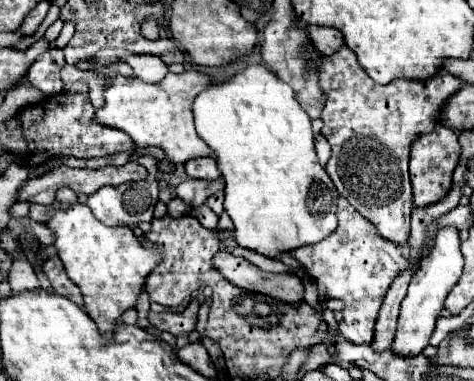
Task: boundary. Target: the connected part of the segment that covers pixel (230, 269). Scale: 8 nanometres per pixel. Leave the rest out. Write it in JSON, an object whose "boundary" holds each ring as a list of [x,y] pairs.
{"boundary":[[[221,251],[219,255],[215,255],[213,265],[225,279],[229,279],[233,285],[237,285],[241,289],[269,295],[269,297],[289,303],[289,305],[297,305],[303,301],[305,289],[297,275],[265,273],[259,267],[245,261],[243,257],[233,257],[227,251]]]}

